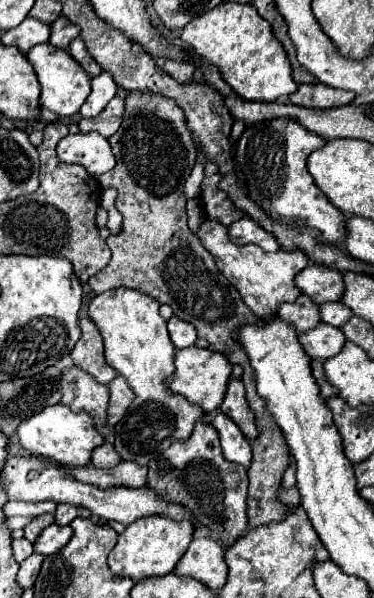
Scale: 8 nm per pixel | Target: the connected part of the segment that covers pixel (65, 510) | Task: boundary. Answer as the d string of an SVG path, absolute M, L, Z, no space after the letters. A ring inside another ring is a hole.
M63 503L57 507L57 513L55 513L55 523L59 525L69 525L75 517L83 517L87 515L79 505L69 505L69 503Z

